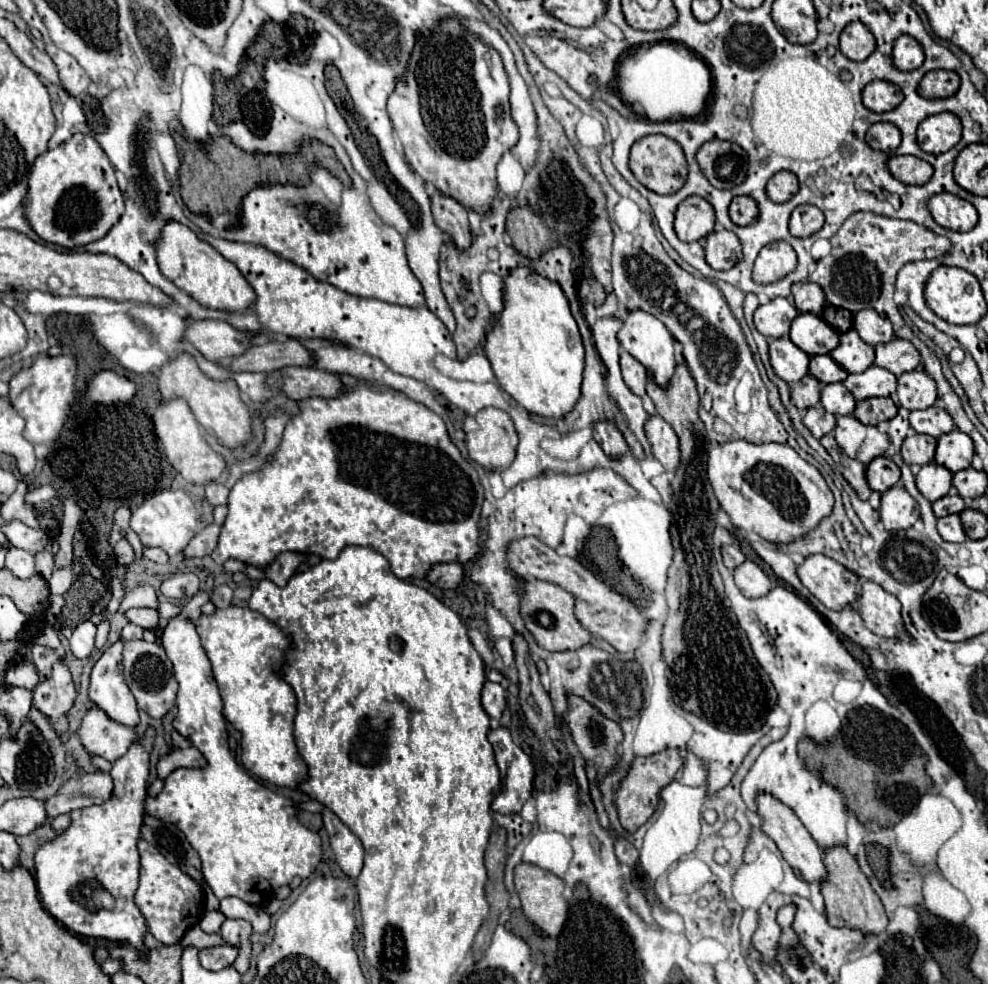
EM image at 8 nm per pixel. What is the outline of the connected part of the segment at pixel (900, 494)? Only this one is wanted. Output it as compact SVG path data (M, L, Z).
M892 486L882 494L878 512L886 530L906 530L920 518L916 500L900 486Z

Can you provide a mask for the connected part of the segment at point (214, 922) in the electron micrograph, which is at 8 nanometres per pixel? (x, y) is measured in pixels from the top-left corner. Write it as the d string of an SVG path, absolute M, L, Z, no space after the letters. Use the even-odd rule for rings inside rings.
M204 912L204 916L202 916L202 920L198 922L198 926L204 930L204 932L208 932L208 934L216 934L220 928L218 928L218 920L222 922L224 920L224 916L222 916L222 912Z

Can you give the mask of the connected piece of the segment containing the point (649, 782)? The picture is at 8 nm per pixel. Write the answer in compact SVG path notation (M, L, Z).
M666 748L666 750L652 754L652 756L646 756L646 758L640 758L640 756L634 758L628 774L620 782L620 788L618 788L616 800L614 800L620 824L626 832L636 832L654 814L658 800L660 800L658 798L660 790L672 782L672 778L676 776L676 772L680 768L682 768L682 760L680 760L678 750L674 750L674 748Z

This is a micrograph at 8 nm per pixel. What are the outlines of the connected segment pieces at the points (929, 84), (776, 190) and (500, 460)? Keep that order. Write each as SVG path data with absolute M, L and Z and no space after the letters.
M932 70L928 72L920 84L918 84L918 94L924 98L948 98L954 96L960 86L960 78L956 72L950 70Z
M778 172L766 184L766 194L772 202L786 202L798 192L798 180L792 172Z
M498 408L480 410L476 416L478 428L468 438L468 456L482 468L506 470L514 460L518 436L510 416Z

